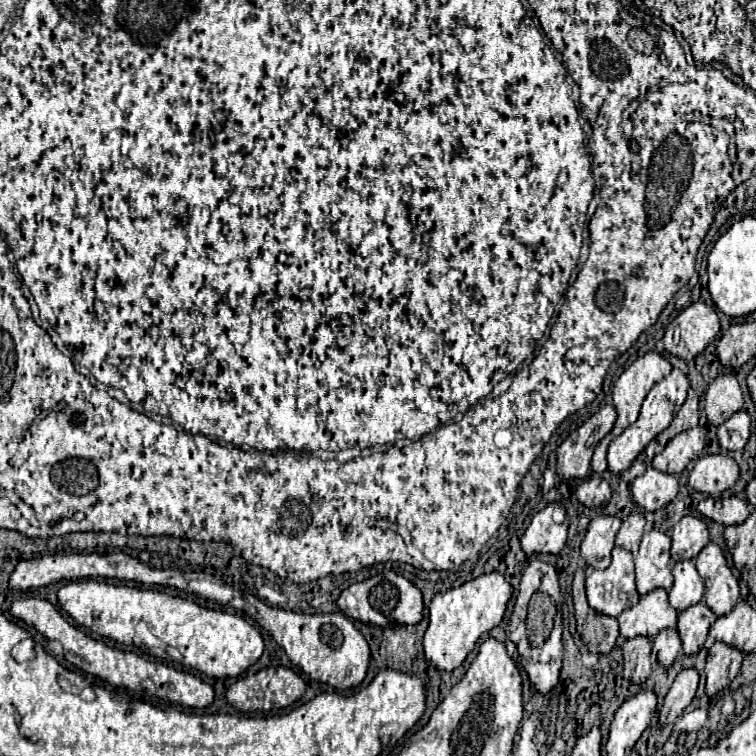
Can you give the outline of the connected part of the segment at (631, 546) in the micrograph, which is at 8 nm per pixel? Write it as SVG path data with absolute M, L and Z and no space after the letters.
M632 512L628 518L624 518L622 526L616 534L616 546L636 552L638 544L640 544L640 536L644 534L644 524L646 524L646 520L640 512Z

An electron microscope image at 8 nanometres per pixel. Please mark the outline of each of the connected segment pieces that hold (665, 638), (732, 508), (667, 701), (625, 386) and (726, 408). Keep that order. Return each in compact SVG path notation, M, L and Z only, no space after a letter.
M666 628L660 630L660 634L654 638L654 652L658 662L662 662L664 666L672 666L672 662L678 658L682 650L680 644L680 636L676 632L676 628Z
M709 496L698 504L698 512L722 524L742 524L750 514L748 502L738 496L720 499Z
M694 668L682 670L664 698L664 706L658 718L660 726L672 724L684 712L684 708L694 700L696 690L698 690L698 672Z
M646 352L644 356L636 358L636 360L620 374L620 378L616 380L616 384L614 384L614 388L612 388L612 398L614 398L614 408L616 408L616 412L618 412L618 418L616 418L616 424L614 424L614 428L610 430L610 434L604 436L604 438L598 442L596 450L594 450L594 456L592 456L592 470L594 470L594 472L602 474L602 472L606 470L606 450L608 450L608 444L610 444L618 434L622 434L630 424L636 422L638 412L640 412L640 406L642 406L642 400L646 398L646 394L650 392L650 388L652 388L656 382L660 382L664 376L670 374L670 370L672 370L672 364L670 364L664 356L660 356L660 354L656 354L656 352Z
M722 374L710 382L704 408L708 420L716 426L742 408L742 390L734 374Z

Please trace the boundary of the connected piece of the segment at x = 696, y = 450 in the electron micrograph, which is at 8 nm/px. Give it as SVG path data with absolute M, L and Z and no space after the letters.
M700 426L680 432L666 444L666 448L660 454L654 456L654 468L668 474L680 474L688 466L688 462L700 456L704 440L706 432Z

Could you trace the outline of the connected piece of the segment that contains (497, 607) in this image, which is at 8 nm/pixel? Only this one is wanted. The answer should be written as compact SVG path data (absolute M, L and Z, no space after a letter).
M500 572L482 574L458 588L436 594L430 602L430 624L424 634L426 658L440 670L454 670L476 648L482 634L500 624L506 604L512 596L510 582Z

